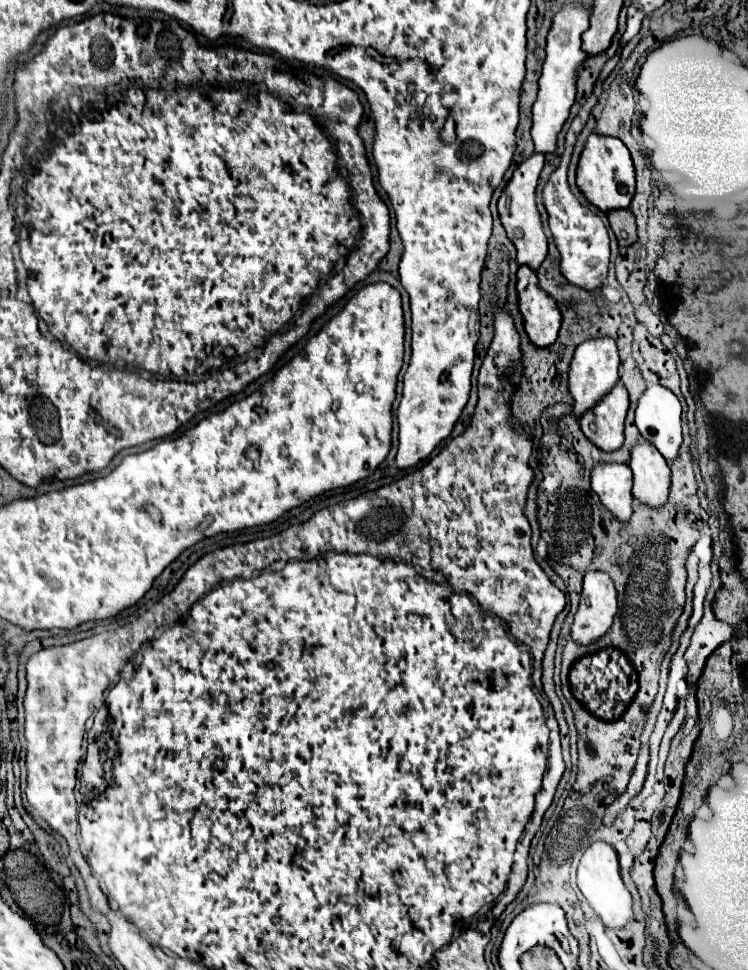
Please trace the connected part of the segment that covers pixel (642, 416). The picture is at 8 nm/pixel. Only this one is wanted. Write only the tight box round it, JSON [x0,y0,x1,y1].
[636,386,682,460]

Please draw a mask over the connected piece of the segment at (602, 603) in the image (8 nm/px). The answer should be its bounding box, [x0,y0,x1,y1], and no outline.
[570,572,618,646]

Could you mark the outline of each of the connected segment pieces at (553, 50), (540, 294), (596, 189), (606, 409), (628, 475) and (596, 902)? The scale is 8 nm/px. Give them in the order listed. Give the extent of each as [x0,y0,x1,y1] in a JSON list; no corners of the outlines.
[[532,4,590,154],[518,266,560,348],[576,134,636,212],[578,382,630,452],[592,464,632,522],[578,840,632,928]]

